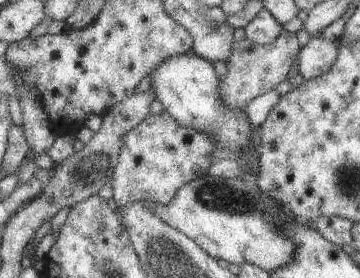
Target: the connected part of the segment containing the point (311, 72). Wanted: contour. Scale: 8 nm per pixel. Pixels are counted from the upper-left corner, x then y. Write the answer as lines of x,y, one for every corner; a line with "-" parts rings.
318,36
310,38
298,55
298,74
304,80
318,77
330,71
337,55
337,42
326,41

